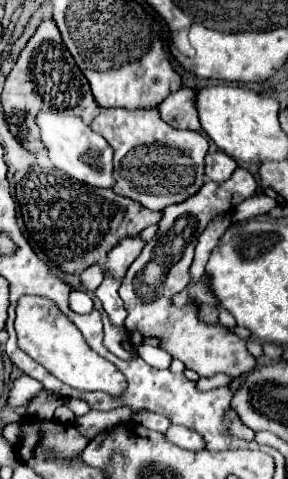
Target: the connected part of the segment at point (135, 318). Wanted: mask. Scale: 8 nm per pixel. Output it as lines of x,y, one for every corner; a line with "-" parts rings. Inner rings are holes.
237,167
229,181
225,183
207,181
197,195
189,197
185,203
171,205
163,211
157,235
141,249
139,257
129,267
119,288
119,295
127,311
125,327
131,335
133,347
141,347
145,343
157,345
167,353
171,353
175,359
183,361
187,369
197,371
201,377
213,377
217,373
239,377
255,367
255,357
247,351
245,341
241,337
237,337
233,331
229,331
219,323
217,325
201,323
197,303
185,303
183,307
175,307
171,301
173,295
183,291
185,285
191,281
189,267
193,263
195,245
203,229
217,215
231,213
239,203
253,197
255,193
257,193
255,177
247,169
-
149,265
159,267
155,269
157,273
155,279
151,279
151,285
147,285
145,277
139,275
142,271
147,271

